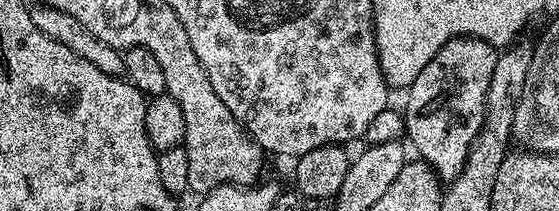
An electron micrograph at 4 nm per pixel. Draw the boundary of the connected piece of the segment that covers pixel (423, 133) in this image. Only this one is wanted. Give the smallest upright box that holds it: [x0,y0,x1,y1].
[403,38,498,180]

